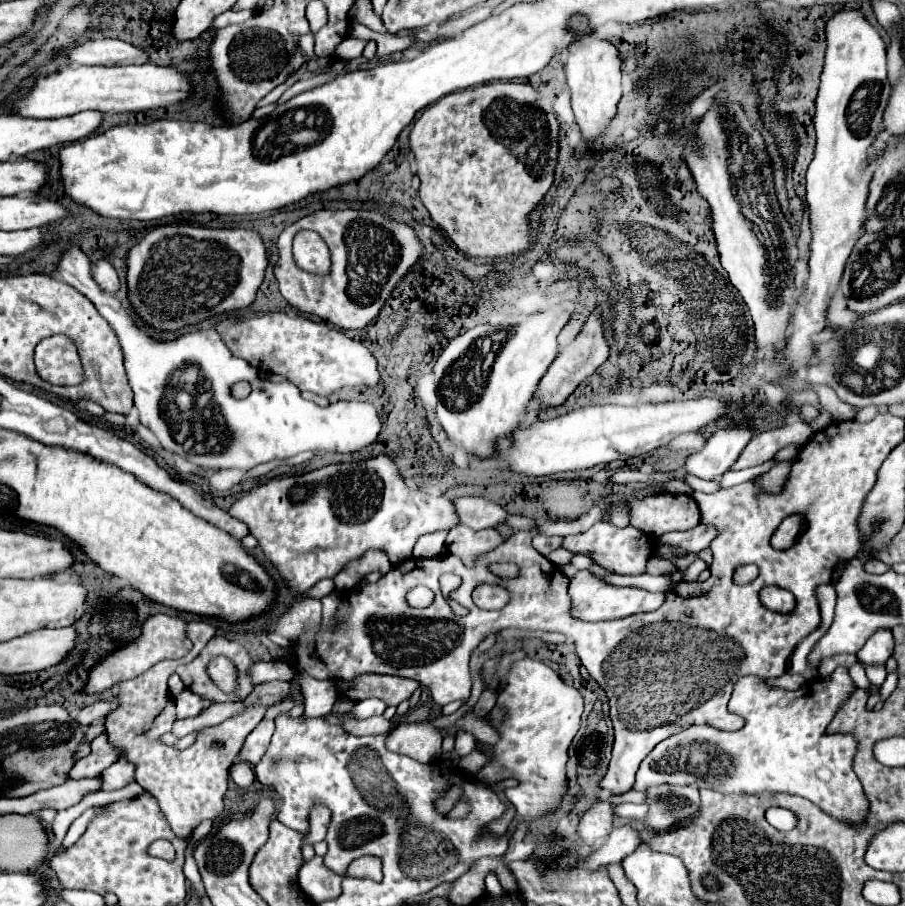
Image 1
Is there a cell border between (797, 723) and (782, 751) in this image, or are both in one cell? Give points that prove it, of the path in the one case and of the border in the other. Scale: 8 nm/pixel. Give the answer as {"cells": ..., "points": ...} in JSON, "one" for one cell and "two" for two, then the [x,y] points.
{"cells":"one","points":[[791,739]]}

